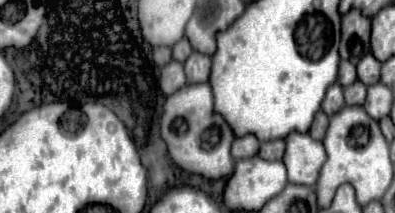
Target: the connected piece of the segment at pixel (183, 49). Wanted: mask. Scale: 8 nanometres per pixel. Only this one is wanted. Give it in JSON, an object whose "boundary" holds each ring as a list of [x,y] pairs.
{"boundary":[[[183,38],[183,40],[179,40],[175,46],[153,46],[159,48],[171,48],[171,60],[177,60],[177,62],[184,62],[183,64],[183,72],[185,72],[185,60],[191,56],[191,44],[189,44],[189,40],[187,38]]]}

